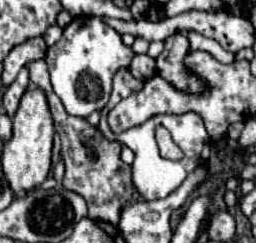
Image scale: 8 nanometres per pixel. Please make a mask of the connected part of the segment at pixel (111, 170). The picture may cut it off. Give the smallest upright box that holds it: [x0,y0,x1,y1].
[28,60,134,224]

